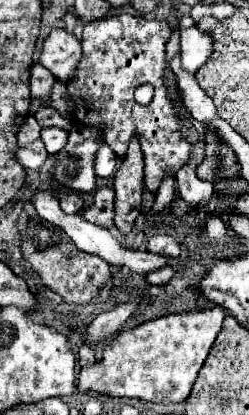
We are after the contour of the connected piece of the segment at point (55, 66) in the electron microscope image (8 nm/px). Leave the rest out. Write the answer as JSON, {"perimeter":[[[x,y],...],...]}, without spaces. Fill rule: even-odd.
{"perimeter":[[[54,29],[46,41],[40,55],[40,65],[44,65],[58,81],[68,83],[70,77],[74,77],[74,69],[78,67],[78,61],[82,59],[80,41],[64,31]]]}

